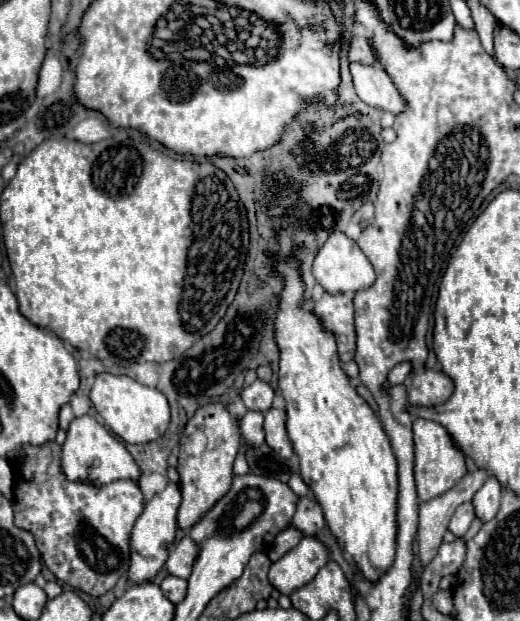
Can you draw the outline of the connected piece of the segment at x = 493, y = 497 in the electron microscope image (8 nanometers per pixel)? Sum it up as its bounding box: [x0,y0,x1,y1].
[473,476,501,522]

